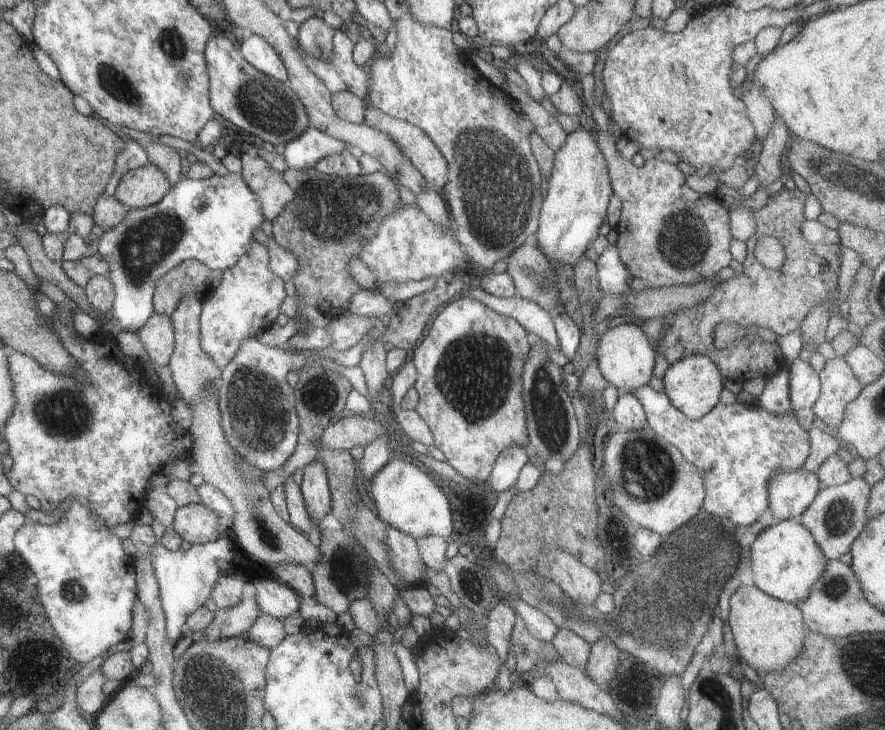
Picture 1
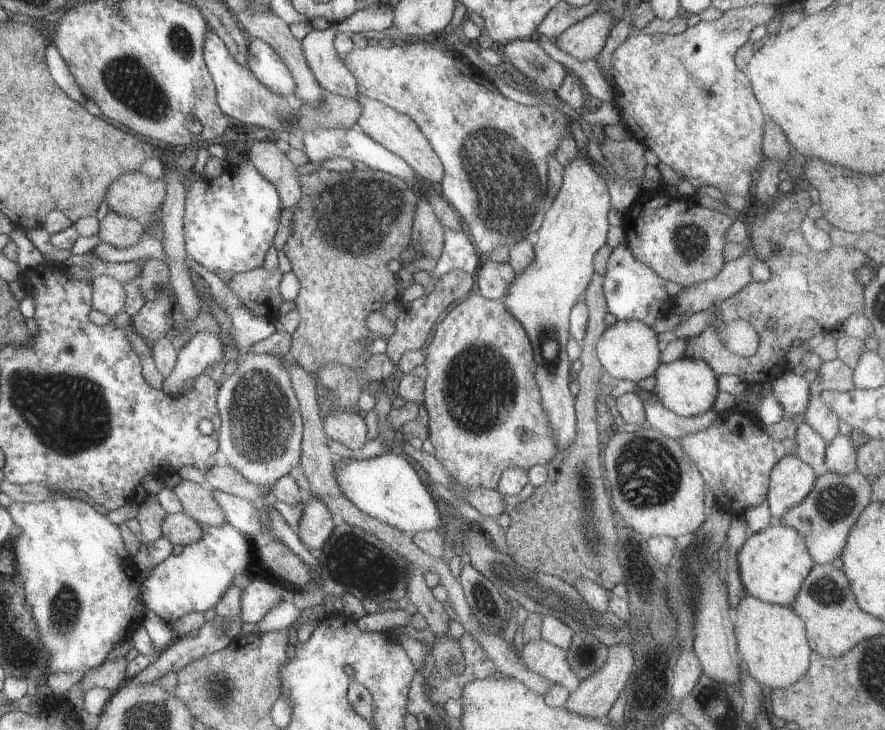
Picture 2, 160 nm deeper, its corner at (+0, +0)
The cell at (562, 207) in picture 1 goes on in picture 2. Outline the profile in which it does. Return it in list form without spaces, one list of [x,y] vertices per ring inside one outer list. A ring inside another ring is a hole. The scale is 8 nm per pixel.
[[[577,157],[564,166],[564,176],[558,194],[544,216],[540,229],[533,235],[534,262],[508,288],[503,304],[522,324],[528,336],[536,362],[536,384],[546,410],[546,422],[554,432],[559,452],[570,448],[576,438],[577,414],[575,398],[569,384],[572,381],[572,362],[566,354],[570,312],[583,301],[584,292],[594,276],[594,256],[607,244],[608,214],[612,209],[607,182],[590,162]]]

